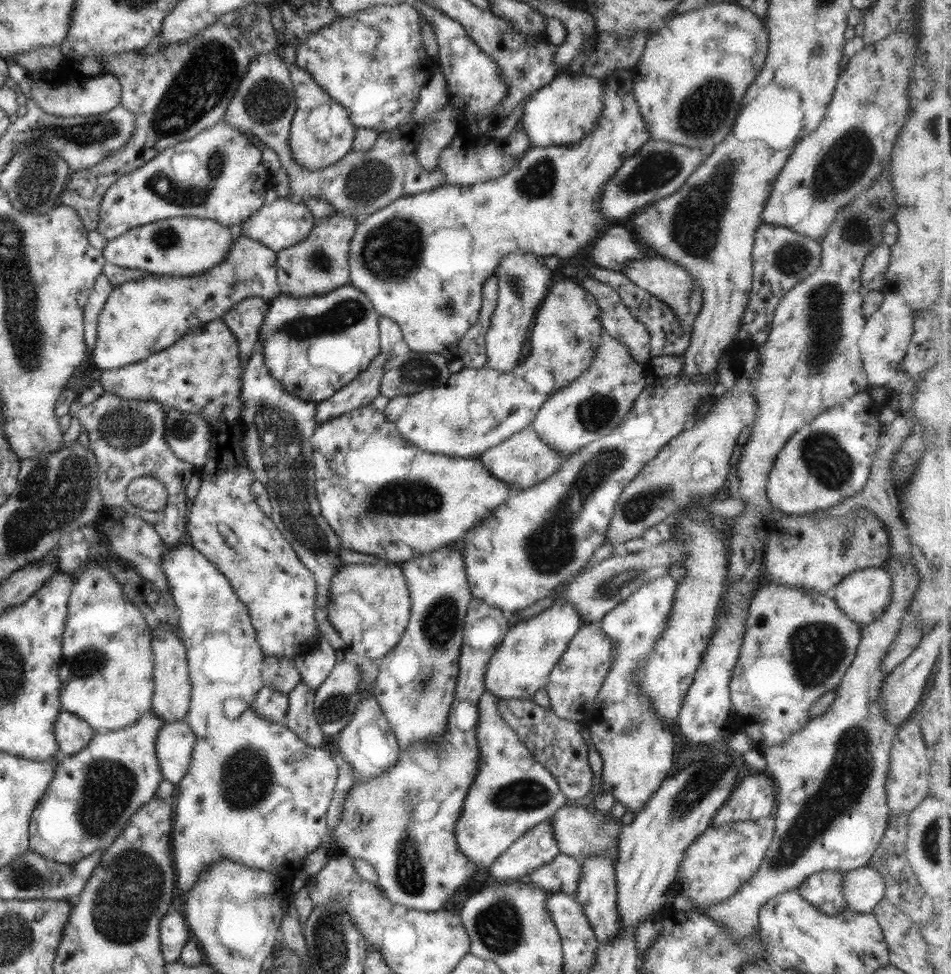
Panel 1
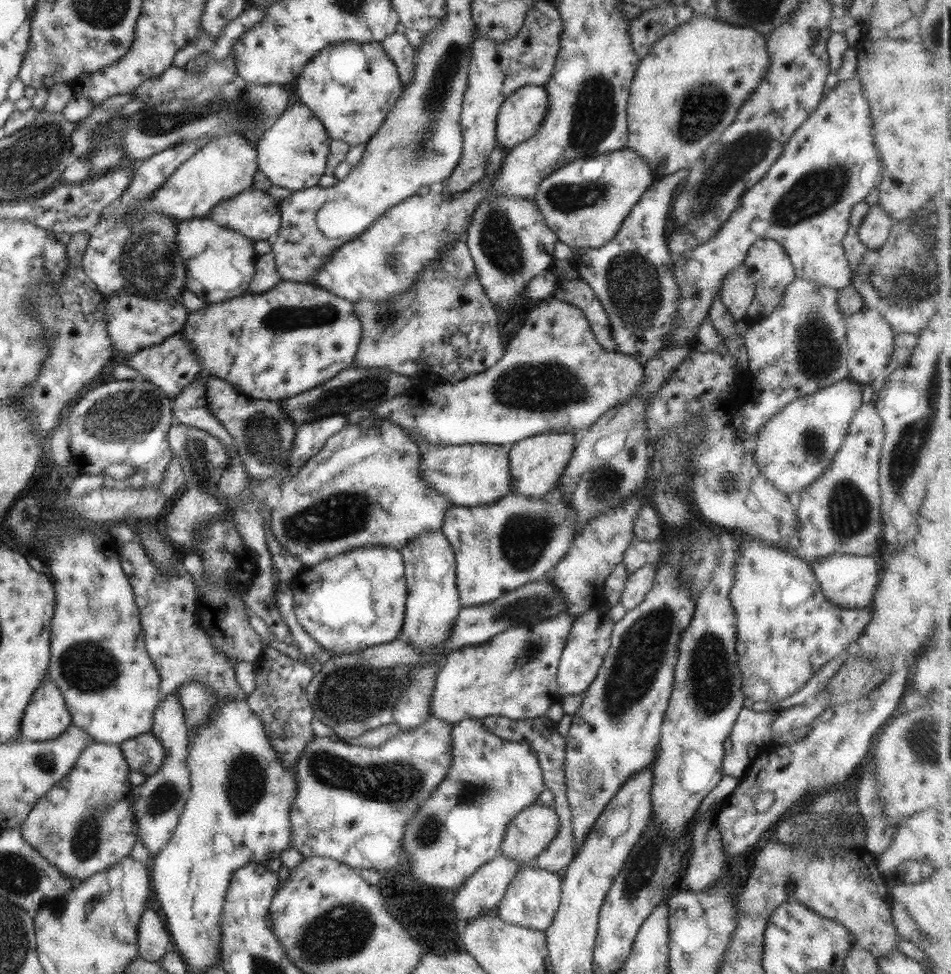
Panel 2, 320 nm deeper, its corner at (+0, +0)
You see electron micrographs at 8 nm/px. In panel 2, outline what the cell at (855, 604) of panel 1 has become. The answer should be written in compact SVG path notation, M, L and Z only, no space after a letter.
M835 554L818 557L811 562L811 569L820 584L822 595L833 604L845 609L868 608L876 594L878 582L882 573L881 566L871 556L856 556L851 554Z

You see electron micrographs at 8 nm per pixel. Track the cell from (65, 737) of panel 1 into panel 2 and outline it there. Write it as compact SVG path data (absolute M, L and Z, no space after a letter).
M46 679L34 689L19 730L30 740L45 741L60 736L72 722L62 693Z

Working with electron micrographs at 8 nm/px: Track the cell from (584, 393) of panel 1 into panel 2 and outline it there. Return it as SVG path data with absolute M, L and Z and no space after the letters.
M547 431L544 434L530 436L509 445L509 471L511 474L511 492L516 492L525 498L545 496L555 487L564 474L566 465L574 452L576 434L563 431Z

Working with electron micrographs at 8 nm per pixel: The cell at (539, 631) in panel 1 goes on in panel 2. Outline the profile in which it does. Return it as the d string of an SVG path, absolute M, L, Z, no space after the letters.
M564 613L547 621L539 621L535 625L506 629L486 644L450 651L445 655L445 660L434 683L430 701L431 716L452 723L468 718L483 719L486 716L495 715L512 720L544 717L548 713L548 708L560 700L557 668L574 621L572 615Z

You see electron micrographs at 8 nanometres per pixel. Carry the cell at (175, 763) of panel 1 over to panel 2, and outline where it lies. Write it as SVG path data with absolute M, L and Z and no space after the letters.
M151 732L125 740L119 747L131 770L146 776L158 772L165 759L162 743Z

